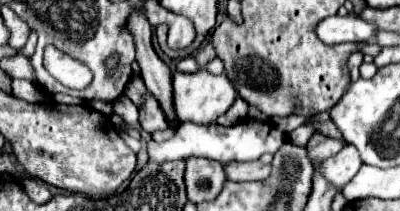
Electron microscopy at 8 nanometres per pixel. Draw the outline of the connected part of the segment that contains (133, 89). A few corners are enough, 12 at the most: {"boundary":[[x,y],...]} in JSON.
{"boundary":[[138,74],[132,76],[124,94],[140,108],[148,88]]}

